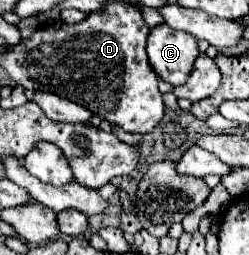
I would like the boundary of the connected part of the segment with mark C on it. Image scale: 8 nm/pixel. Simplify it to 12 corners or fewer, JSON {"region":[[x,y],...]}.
{"region":[[159,24],[147,54],[161,80],[181,86],[199,56],[197,38]]}

